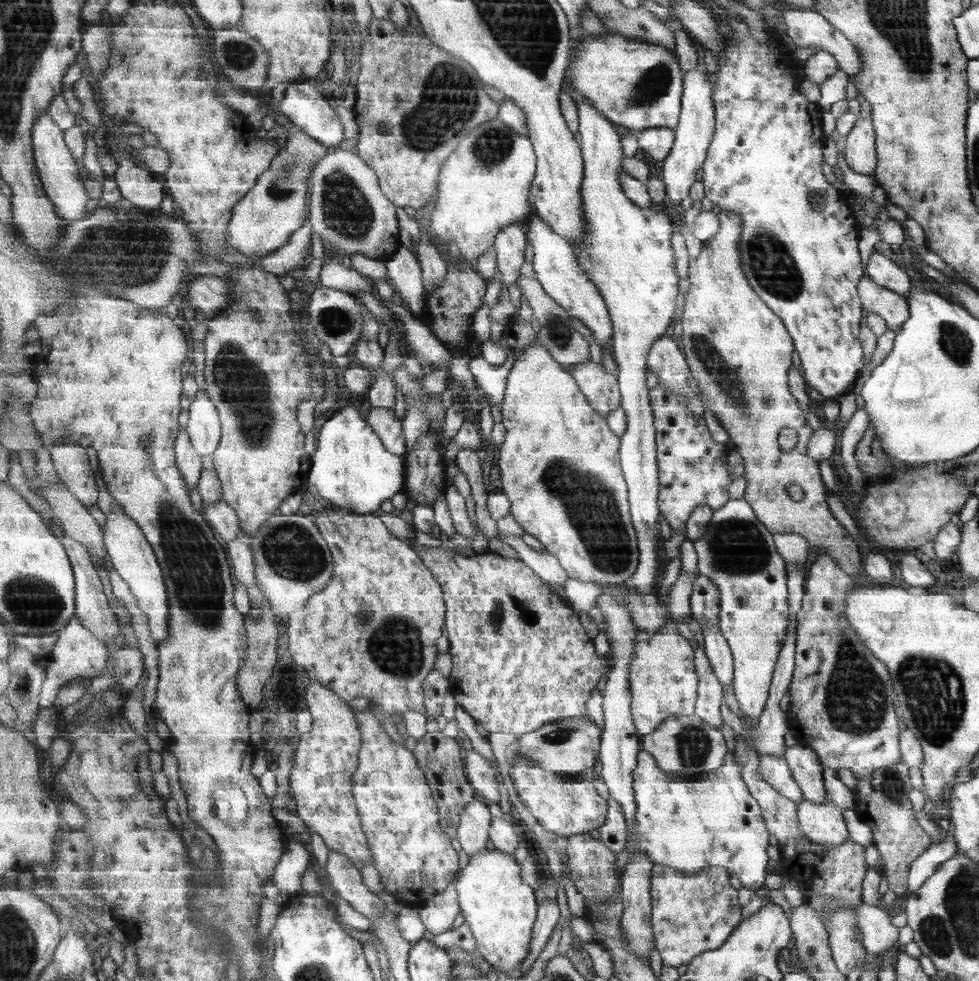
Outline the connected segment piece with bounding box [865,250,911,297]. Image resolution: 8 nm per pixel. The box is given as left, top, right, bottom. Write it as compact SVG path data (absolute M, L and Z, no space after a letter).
M874 250L867 259L865 270L867 270L867 276L871 282L892 290L899 296L908 296L911 287L909 277L889 258Z

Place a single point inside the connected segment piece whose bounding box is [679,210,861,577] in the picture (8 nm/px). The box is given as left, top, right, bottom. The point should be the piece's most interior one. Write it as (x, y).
(739, 352)

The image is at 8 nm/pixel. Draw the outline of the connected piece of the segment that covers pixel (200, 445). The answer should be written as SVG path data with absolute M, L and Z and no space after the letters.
M200 390L191 400L186 428L191 444L200 456L212 456L219 449L222 436L222 422L216 403Z

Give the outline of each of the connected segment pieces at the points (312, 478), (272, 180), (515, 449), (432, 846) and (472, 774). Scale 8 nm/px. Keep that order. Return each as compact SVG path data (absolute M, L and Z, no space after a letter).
M346 406L339 409L323 426L321 436L318 438L317 452L311 456L312 466L309 471L308 484L315 486L318 494L333 506L349 509L359 514L376 514L382 506L395 494L405 491L407 464L405 456L393 454L385 449L379 435L369 425L366 418L355 406Z
M299 128L288 136L286 145L280 149L273 159L269 170L266 170L257 181L257 184L236 205L231 221L227 242L230 247L241 251L248 257L265 257L274 250L285 246L291 235L305 225L305 216L308 216L308 190L310 179L313 178L314 168L318 162L324 160L330 148L321 144L316 138Z
M534 340L516 359L501 414L506 439L496 458L501 491L513 504L510 514L524 532L536 536L550 554L557 556L571 578L602 584L626 583L640 565L640 549L632 521L628 483L622 470L620 436L613 433L607 418L593 408L576 378L540 340Z
M370 709L356 712L362 732L359 768L353 775L353 792L362 826L374 854L374 865L388 894L417 909L443 892L455 879L459 854L441 826L440 810L428 778L413 751L389 738Z
M469 749L464 753L466 773L474 789L487 803L498 803L501 800L501 792L497 787L498 780L494 777L493 764L485 756L481 756L477 750Z

